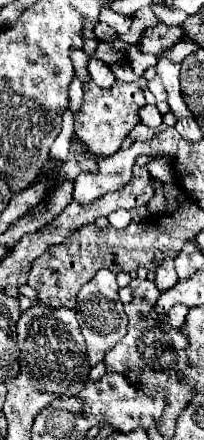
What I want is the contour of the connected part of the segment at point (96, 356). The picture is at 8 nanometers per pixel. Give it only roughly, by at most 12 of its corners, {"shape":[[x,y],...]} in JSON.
{"shape":[[99,270],[77,294],[91,366],[127,332],[115,274]]}

